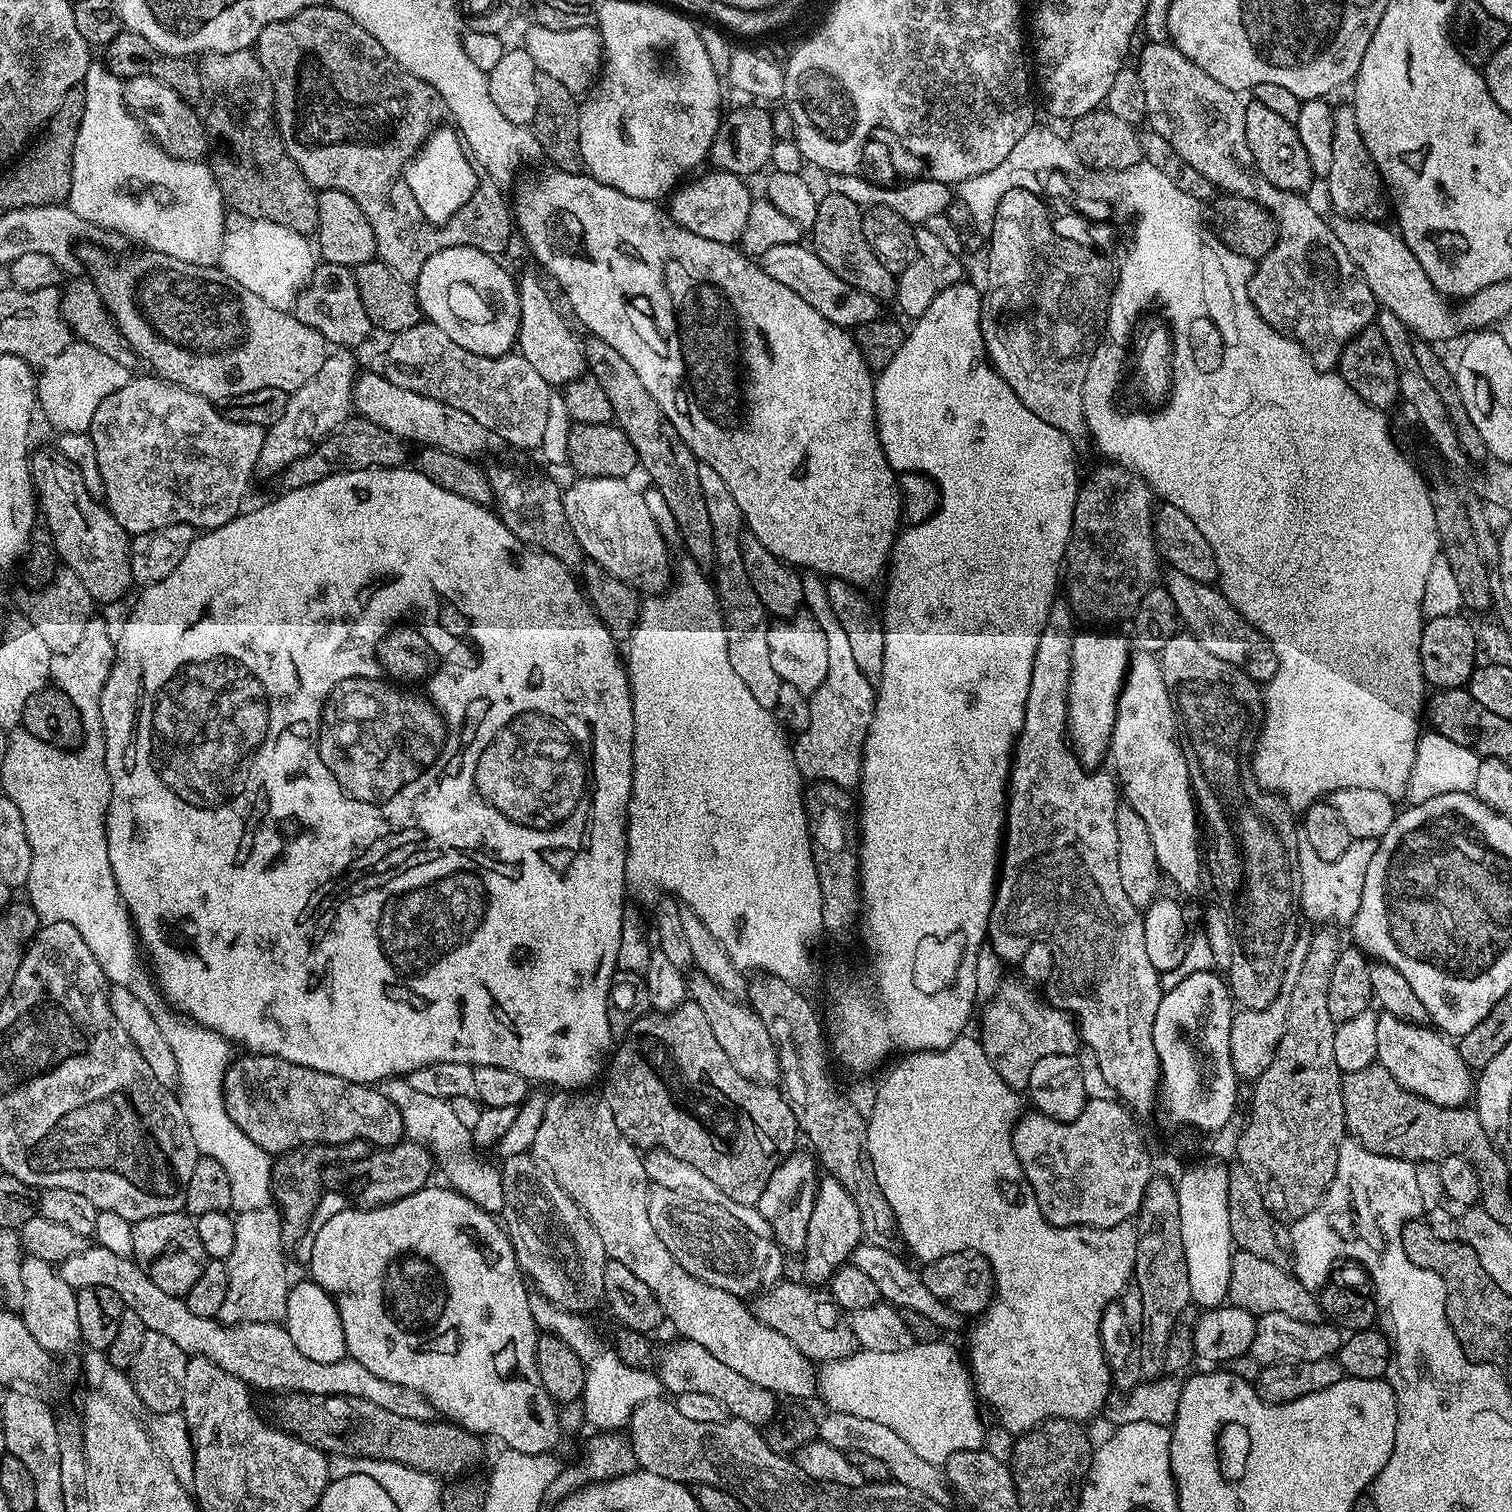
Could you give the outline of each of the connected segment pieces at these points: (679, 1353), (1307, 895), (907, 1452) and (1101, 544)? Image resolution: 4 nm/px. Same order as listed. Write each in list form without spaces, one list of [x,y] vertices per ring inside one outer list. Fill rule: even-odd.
[[[689,1340],[679,1343],[665,1350],[664,1357],[660,1360],[660,1368],[658,1367],[660,1383],[665,1393],[672,1392],[668,1394],[673,1397],[684,1392],[710,1394],[710,1398],[718,1398],[723,1402],[725,1413],[729,1417],[745,1420],[748,1424],[765,1426],[772,1419],[777,1419],[777,1393],[750,1382],[750,1378],[745,1378],[743,1374],[737,1374],[731,1366],[726,1366],[719,1358],[714,1358],[710,1350],[705,1350]]]
[[[1301,838],[1298,842],[1298,866],[1300,867],[1300,912],[1312,920],[1324,924],[1351,925],[1361,905],[1367,867],[1374,858],[1379,839],[1353,839],[1341,858],[1327,860],[1314,854],[1314,846]]]
[[[829,1411],[827,1415],[820,1416],[818,1420],[818,1436],[821,1441],[843,1454],[859,1450],[879,1458],[888,1468],[888,1475],[895,1483],[906,1486],[939,1504],[953,1503],[954,1493],[941,1465],[926,1462],[926,1458],[918,1458],[918,1454],[914,1454],[914,1450],[906,1446],[905,1440],[897,1432],[890,1430],[890,1426],[882,1426],[882,1422],[873,1422],[871,1418],[857,1418],[854,1414]]]
[[[1100,462],[1100,463],[1104,463],[1104,464],[1098,465],[1097,468],[1094,469],[1093,472],[1090,473],[1089,476],[1085,478],[1085,480],[1083,477],[1082,483],[1079,485],[1076,494],[1076,505],[1074,506],[1074,514],[1072,515],[1072,533],[1070,534],[1070,538],[1068,539],[1068,551],[1065,555],[1064,562],[1062,565],[1062,584],[1063,587],[1065,586],[1068,587],[1068,597],[1066,597],[1066,603],[1068,607],[1072,609],[1073,613],[1075,613],[1075,615],[1079,617],[1079,619],[1081,616],[1081,618],[1084,620],[1093,620],[1093,622],[1096,623],[1093,625],[1096,626],[1112,626],[1108,624],[1116,624],[1119,622],[1119,620],[1126,619],[1127,616],[1129,619],[1129,617],[1131,617],[1133,613],[1135,613],[1136,608],[1142,602],[1142,598],[1145,596],[1146,593],[1149,592],[1149,590],[1151,590],[1151,588],[1157,583],[1158,580],[1158,572],[1156,576],[1156,560],[1158,564],[1158,553],[1156,550],[1156,534],[1154,531],[1154,503],[1152,504],[1152,500],[1154,501],[1154,491],[1153,491],[1153,485],[1149,483],[1149,481],[1141,478],[1140,475],[1137,474],[1136,472],[1131,472],[1131,470],[1129,470],[1128,468],[1123,468],[1121,464],[1115,462]]]

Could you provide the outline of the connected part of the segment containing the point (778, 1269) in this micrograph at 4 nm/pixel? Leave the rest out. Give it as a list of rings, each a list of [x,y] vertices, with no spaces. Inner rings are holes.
[[[652,1184],[648,1190],[648,1209],[650,1210],[650,1226],[654,1226],[654,1234],[658,1234],[658,1238],[662,1238],[662,1243],[666,1246],[666,1250],[670,1250],[670,1254],[674,1254],[674,1258],[687,1270],[690,1274],[694,1274],[694,1278],[698,1278],[702,1282],[706,1282],[710,1286],[718,1286],[718,1290],[726,1290],[734,1292],[741,1298],[759,1297],[761,1292],[769,1292],[774,1285],[781,1283],[784,1272],[785,1253],[779,1244],[772,1238],[762,1238],[750,1226],[742,1226],[742,1222],[738,1222],[738,1218],[734,1218],[734,1214],[730,1214],[730,1210],[726,1210],[723,1203],[711,1204],[708,1200],[699,1200],[699,1195],[689,1194],[687,1192],[679,1192],[678,1190],[666,1190],[666,1186],[661,1184]]]

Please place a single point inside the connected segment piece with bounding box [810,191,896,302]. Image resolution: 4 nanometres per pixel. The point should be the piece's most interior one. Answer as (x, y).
(838, 237)

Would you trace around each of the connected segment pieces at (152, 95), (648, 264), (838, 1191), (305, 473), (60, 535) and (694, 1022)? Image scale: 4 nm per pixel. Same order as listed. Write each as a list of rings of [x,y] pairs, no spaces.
[[[149,76],[129,80],[124,84],[124,103],[127,104],[129,112],[143,124],[144,131],[166,154],[179,160],[199,161],[209,155],[208,132],[196,113],[197,109],[187,104],[178,94],[178,90],[170,90],[166,82],[158,82],[158,78]]]
[[[547,171],[525,184],[515,185],[514,222],[519,235],[520,232],[524,235],[533,258],[556,279],[557,286],[564,291],[573,314],[585,328],[583,331],[602,338],[602,342],[614,346],[614,350],[618,350],[618,354],[630,362],[646,390],[650,390],[654,402],[662,406],[662,414],[670,418],[674,430],[678,430],[682,442],[690,446],[697,461],[711,466],[722,482],[726,482],[730,494],[734,494],[734,502],[738,502],[747,531],[756,536],[758,542],[770,550],[770,554],[797,570],[811,570],[825,578],[845,580],[847,584],[865,586],[879,576],[881,579],[902,528],[900,481],[880,445],[880,432],[876,429],[874,372],[862,358],[855,335],[849,329],[840,328],[822,318],[822,314],[818,314],[810,302],[798,298],[794,290],[770,278],[770,274],[766,274],[766,270],[762,270],[759,263],[736,244],[710,242],[710,238],[690,234],[690,230],[678,226],[671,212],[657,201],[630,198],[630,194],[622,194],[622,190],[614,190],[614,186],[606,186],[587,174]]]
[[[825,1175],[816,1185],[814,1210],[810,1210],[810,1226],[806,1226],[806,1242],[803,1279],[812,1286],[824,1286],[829,1283],[838,1269],[849,1263],[852,1251],[863,1241],[861,1221],[854,1199],[846,1192],[841,1182],[833,1176]]]
[[[349,418],[336,431],[331,432],[322,443],[316,445],[310,454],[298,458],[298,462],[290,462],[290,466],[279,473],[280,488],[301,488],[314,482],[322,482],[322,478],[333,476],[339,472],[353,472],[367,468],[398,468],[405,463],[408,456],[405,441],[399,440],[390,430],[382,430],[374,422],[363,418]]]
[[[56,450],[51,452],[33,451],[30,456],[32,486],[38,501],[38,512],[42,517],[43,527],[54,538],[56,555],[63,567],[72,572],[86,586],[86,594],[97,604],[112,604],[120,600],[134,585],[130,574],[130,536],[124,527],[112,517],[107,507],[97,497],[92,496],[83,482],[78,470]]]
[[[694,1002],[682,1003],[672,1012],[647,1014],[638,1018],[630,1026],[628,1035],[615,1045],[614,1051],[607,1061],[606,1075],[603,1080],[602,1099],[610,1106],[610,1114],[614,1114],[614,1122],[618,1122],[618,1130],[622,1130],[622,1134],[628,1141],[635,1144],[640,1150],[659,1150],[674,1154],[674,1158],[682,1158],[682,1162],[686,1162],[686,1166],[694,1166],[694,1170],[698,1170],[701,1178],[705,1181],[708,1179],[721,1192],[724,1200],[733,1200],[749,1206],[759,1205],[762,1190],[766,1190],[766,1182],[770,1182],[770,1174],[774,1174],[776,1167],[787,1156],[797,1151],[798,1131],[794,1114],[791,1113],[790,1106],[784,1100],[780,1088],[750,1080],[742,1075],[734,1066],[734,1062],[730,1062],[730,1058],[726,1058],[726,1050],[722,1050],[722,1046],[718,1046],[718,1038],[714,1038],[714,1030],[710,1030],[710,1022],[706,1022],[706,1014],[702,1014],[702,1006],[698,1006]]]

